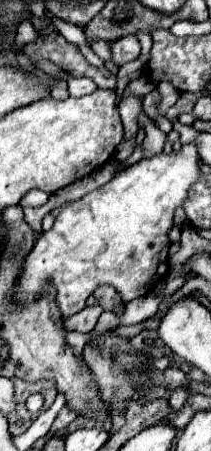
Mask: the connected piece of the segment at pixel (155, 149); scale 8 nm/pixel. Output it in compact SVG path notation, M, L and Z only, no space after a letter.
M145 113L139 115L139 127L145 131L145 139L141 143L143 159L159 155L163 151L163 145L165 145L165 133Z

